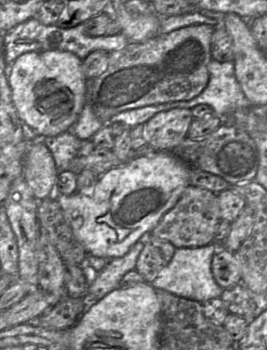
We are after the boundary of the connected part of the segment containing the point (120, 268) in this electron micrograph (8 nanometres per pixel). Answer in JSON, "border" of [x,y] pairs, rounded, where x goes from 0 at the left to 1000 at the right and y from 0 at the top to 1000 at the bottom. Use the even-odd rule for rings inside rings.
{"border":[[[513,686],[472,726],[416,737],[408,751],[367,777],[326,777],[326,769],[311,766],[333,814],[330,837],[307,851],[315,891],[401,837],[449,820],[449,800],[464,783],[506,766],[517,729],[543,694]]]}

